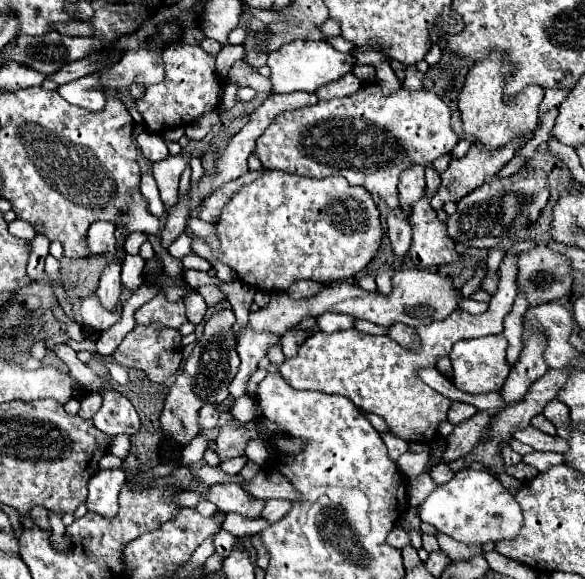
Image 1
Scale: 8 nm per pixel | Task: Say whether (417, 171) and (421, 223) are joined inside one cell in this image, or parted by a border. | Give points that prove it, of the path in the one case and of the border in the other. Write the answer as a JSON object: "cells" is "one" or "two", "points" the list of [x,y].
{"cells":"two","points":[[411,210],[415,206],[415,203],[418,203],[423,198],[423,195],[426,195],[425,167]]}

